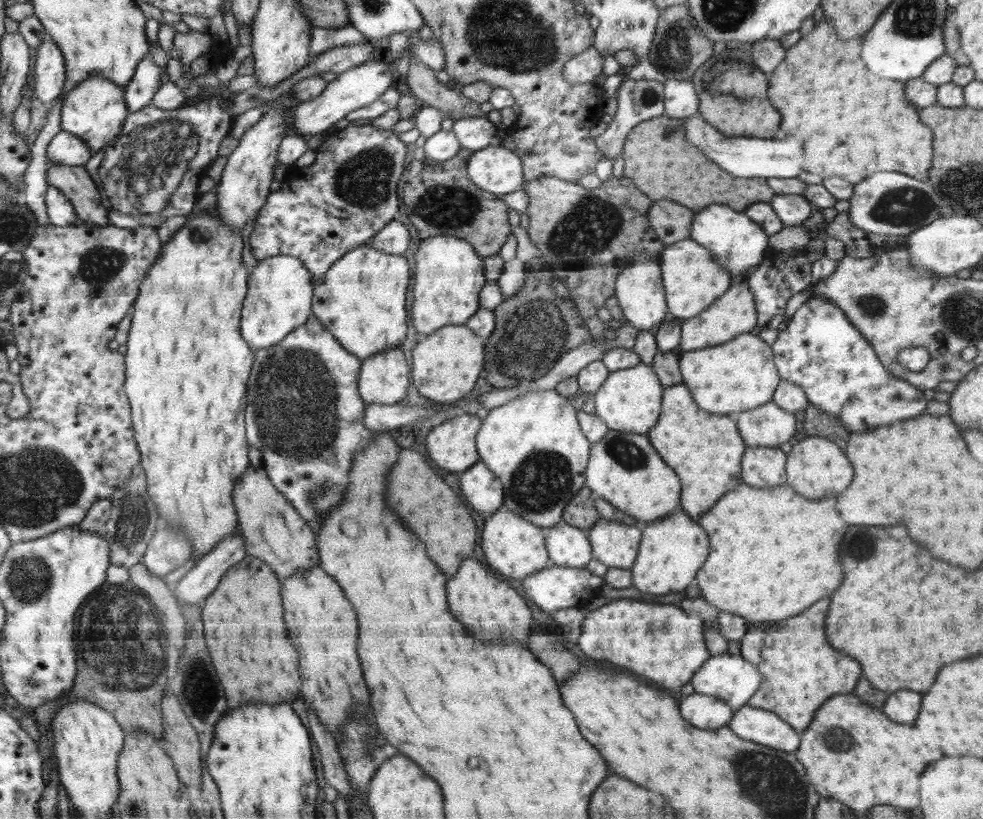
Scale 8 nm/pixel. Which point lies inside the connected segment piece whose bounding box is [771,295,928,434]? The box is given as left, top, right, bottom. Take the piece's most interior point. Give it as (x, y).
(821, 351)

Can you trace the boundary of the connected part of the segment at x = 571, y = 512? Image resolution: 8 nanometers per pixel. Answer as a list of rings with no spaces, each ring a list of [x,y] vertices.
[[[582,487],[566,505],[563,521],[580,530],[589,531],[600,520],[593,497],[594,493],[588,487]]]

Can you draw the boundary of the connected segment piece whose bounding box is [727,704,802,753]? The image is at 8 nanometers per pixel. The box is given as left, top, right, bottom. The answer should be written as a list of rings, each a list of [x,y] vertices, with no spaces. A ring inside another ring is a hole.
[[[749,704],[739,708],[727,726],[744,740],[768,744],[787,753],[798,748],[802,735],[772,711],[757,709]]]

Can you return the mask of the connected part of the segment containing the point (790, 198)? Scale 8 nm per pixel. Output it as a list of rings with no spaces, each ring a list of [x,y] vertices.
[[[776,195],[769,204],[784,227],[801,225],[812,214],[811,203],[802,195]]]

